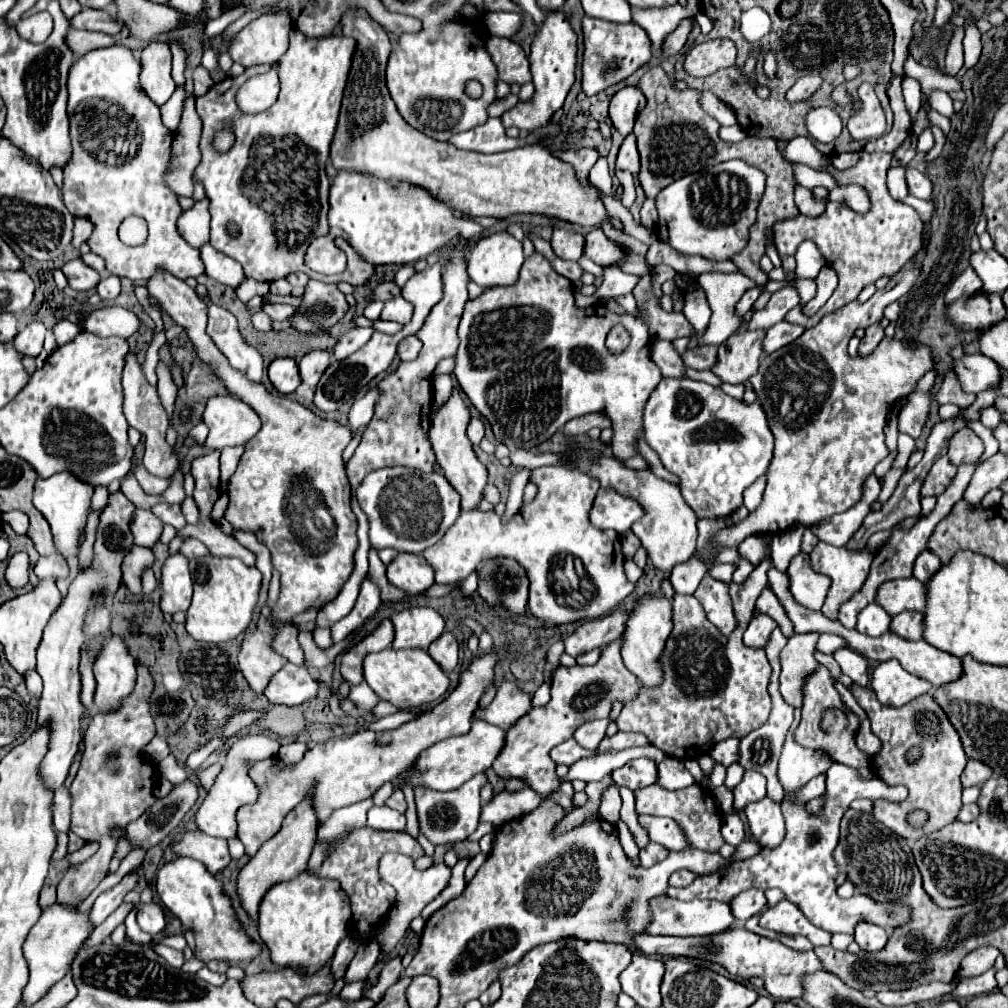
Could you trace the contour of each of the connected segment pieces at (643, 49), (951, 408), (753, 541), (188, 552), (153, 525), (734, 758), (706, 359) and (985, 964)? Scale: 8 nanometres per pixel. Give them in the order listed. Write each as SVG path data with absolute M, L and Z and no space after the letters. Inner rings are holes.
M590 16L582 18L582 34L584 34L584 56L582 56L582 90L586 96L594 96L608 86L628 78L642 64L652 58L650 38L646 30L642 30L636 22L614 24L596 20Z
M942 404L940 406L940 418L942 420L956 420L960 418L964 412L964 408L956 408L954 404Z
M752 536L750 540L742 542L742 546L738 548L738 554L750 564L758 564L760 560L764 560L764 556L770 556L770 542L764 538Z
M188 538L188 540L184 540L178 552L184 554L186 558L198 558L198 556L206 556L206 554L208 554L206 546L204 546L200 540L196 540L196 538Z
M136 510L132 516L132 536L138 546L152 546L162 532L162 522L150 510Z
M728 738L728 740L722 740L718 744L712 746L710 750L710 756L722 764L722 766L730 766L734 762L738 762L738 748L740 748L740 742L736 738Z
M702 346L702 348L694 348L694 350L686 352L684 360L686 360L688 368L712 370L712 366L716 364L716 354L718 354L716 346Z
M986 946L986 948L978 948L974 952L970 952L962 964L960 964L960 970L958 970L958 976L960 978L972 978L972 976L980 976L984 974L986 970L990 970L994 966L994 960L996 956L1000 954L998 948L992 948L992 946Z

